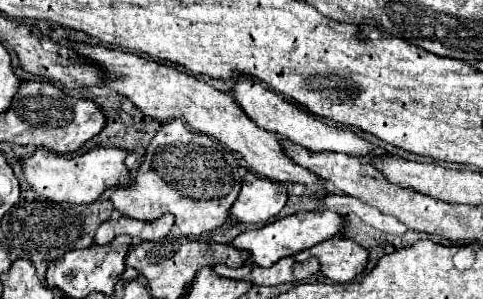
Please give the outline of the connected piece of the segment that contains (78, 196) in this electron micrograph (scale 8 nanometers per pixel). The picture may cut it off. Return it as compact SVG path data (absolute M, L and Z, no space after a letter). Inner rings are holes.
M94 147L92 151L76 157L62 157L48 149L38 149L24 161L24 175L32 189L52 201L64 201L74 205L94 203L110 187L126 187L130 183L130 171L124 165L128 151L118 147Z

